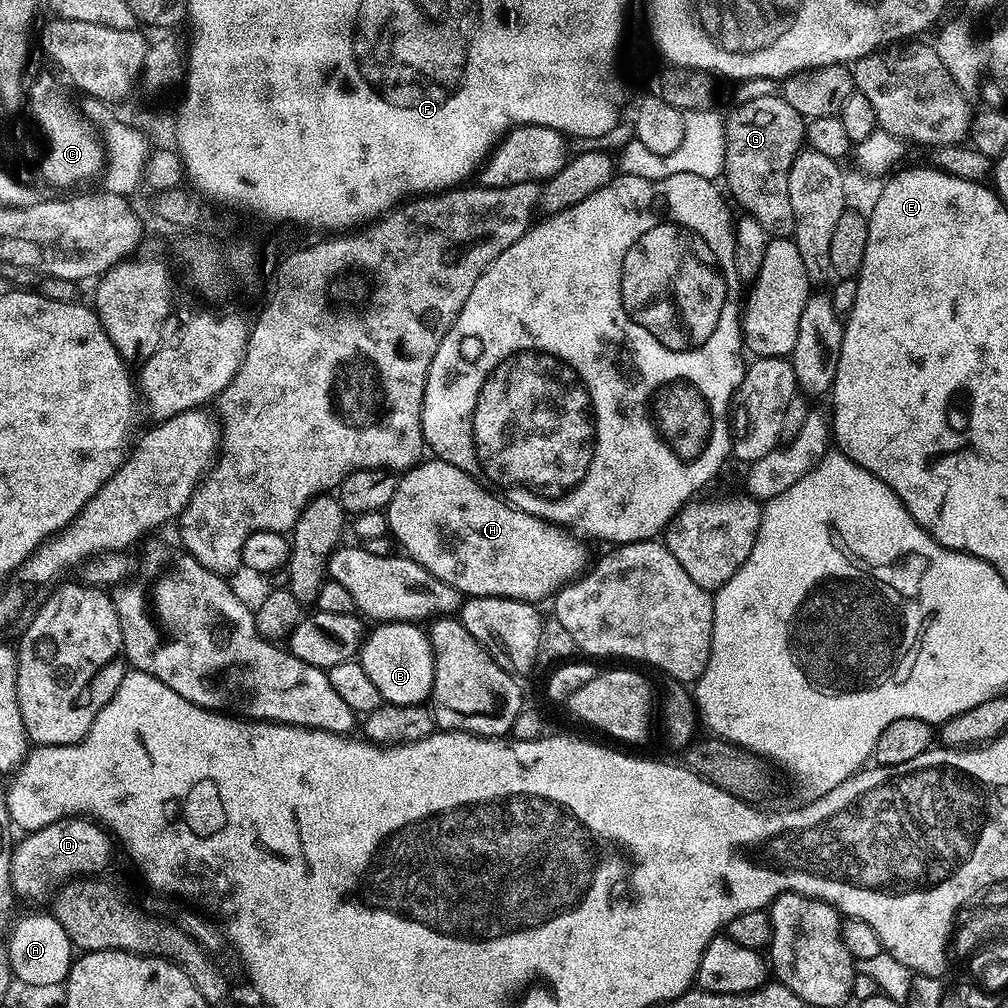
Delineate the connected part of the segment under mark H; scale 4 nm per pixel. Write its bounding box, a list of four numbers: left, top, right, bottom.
[386,458,590,602]

